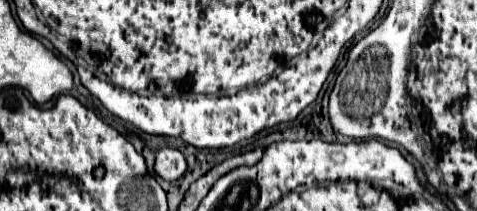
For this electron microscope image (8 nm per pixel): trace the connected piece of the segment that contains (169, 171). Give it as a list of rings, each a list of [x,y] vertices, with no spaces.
[[[165,147],[157,151],[155,159],[155,171],[165,179],[165,181],[175,181],[187,171],[187,161],[181,151]]]

